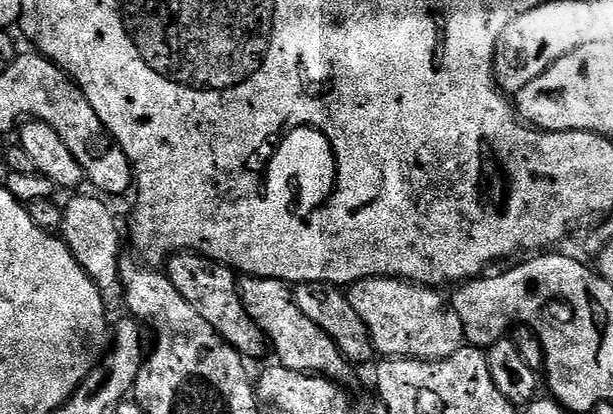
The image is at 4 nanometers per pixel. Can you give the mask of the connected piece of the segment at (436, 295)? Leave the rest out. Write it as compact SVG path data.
M364 278L348 287L347 297L351 308L359 314L359 320L367 324L367 332L378 355L390 358L420 358L422 362L440 362L442 358L455 356L466 345L463 320L453 311L450 299L440 289L418 286L400 278Z

